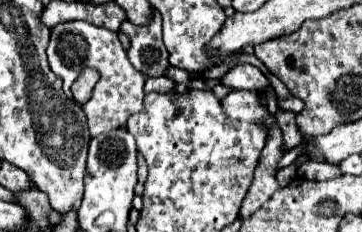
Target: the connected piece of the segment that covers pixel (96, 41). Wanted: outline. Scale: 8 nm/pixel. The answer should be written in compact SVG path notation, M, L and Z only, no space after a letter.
M82 20L54 26L48 44L48 64L52 72L64 80L66 94L70 94L72 82L80 76L84 68L96 68L100 72L100 80L94 86L92 98L82 106L88 116L88 128L92 136L126 126L128 118L144 108L144 78L126 58L126 50L122 48L118 34L106 28L98 28Z

